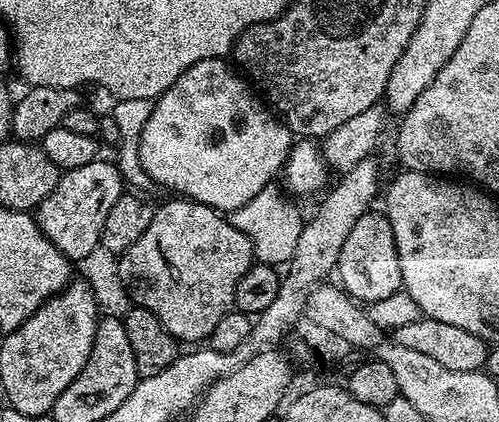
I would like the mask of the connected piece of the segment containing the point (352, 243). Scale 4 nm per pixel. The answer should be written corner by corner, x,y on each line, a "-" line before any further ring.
368,212
353,224
341,247
337,282
359,304
370,304
393,296
403,285
401,264
394,244
394,230
386,213

